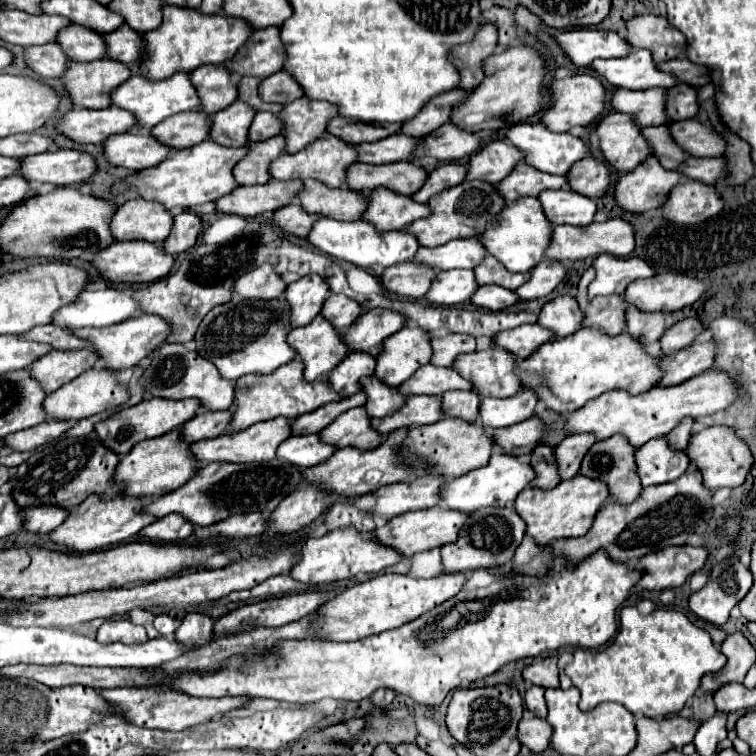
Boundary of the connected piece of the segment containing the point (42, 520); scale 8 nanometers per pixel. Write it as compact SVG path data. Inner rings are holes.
M52 504L28 508L24 528L30 532L38 532L38 534L50 534L66 520L66 516L68 516L66 508L52 506Z

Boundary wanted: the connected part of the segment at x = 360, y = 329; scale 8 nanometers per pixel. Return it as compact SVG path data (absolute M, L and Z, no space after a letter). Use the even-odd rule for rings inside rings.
M376 308L360 314L356 324L342 332L342 338L352 350L362 350L372 356L380 356L384 340L402 330L406 322L408 318L400 312Z

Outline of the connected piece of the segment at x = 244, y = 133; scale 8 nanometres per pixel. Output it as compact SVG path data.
M236 100L226 110L212 114L212 132L214 142L230 148L240 148L248 144L248 128L252 126L256 110Z

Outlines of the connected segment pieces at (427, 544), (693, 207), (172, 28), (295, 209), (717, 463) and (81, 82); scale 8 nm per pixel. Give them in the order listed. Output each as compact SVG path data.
M434 506L434 508L426 508L426 510L414 510L414 512L394 516L384 528L376 528L374 536L384 546L398 550L402 556L414 556L416 552L440 548L440 546L456 540L458 532L464 526L464 520L468 520L468 516L470 516L468 512L452 512L452 510L442 508L442 506Z
M686 180L672 188L666 204L664 216L676 224L700 224L722 212L724 200L714 186L700 184L696 180Z
M170 4L162 12L164 20L160 28L144 34L148 56L144 58L144 64L140 64L140 72L152 80L168 78L180 70L192 72L204 64L224 64L232 60L232 56L240 50L242 44L248 42L248 36L252 34L252 28L248 28L244 20L232 20L232 16L224 14L200 14L194 8L180 8Z
M288 204L286 208L280 208L272 214L272 220L276 226L280 226L282 230L298 236L298 238L306 238L314 220L320 220L322 216L304 212L304 208L300 208L300 204Z
M710 426L710 428L704 428L702 432L694 434L686 454L690 456L690 460L696 462L698 470L702 472L704 486L708 486L710 490L718 490L718 488L726 488L726 486L736 488L740 484L744 484L744 480L754 464L748 444L742 438L738 438L736 432L728 426Z
M118 60L96 62L70 62L68 72L62 76L66 90L78 108L108 108L110 94L118 84L130 78L130 68Z

